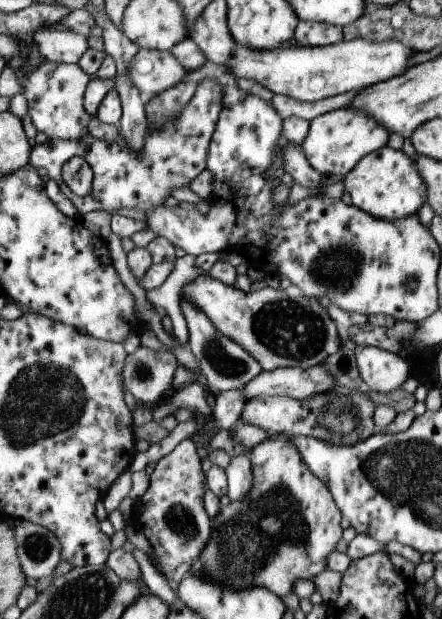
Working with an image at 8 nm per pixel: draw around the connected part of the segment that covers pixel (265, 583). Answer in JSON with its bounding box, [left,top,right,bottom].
[195,433,343,599]

